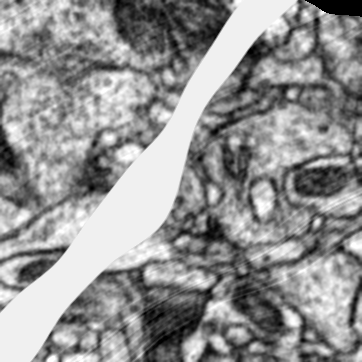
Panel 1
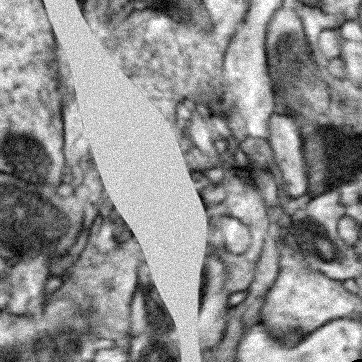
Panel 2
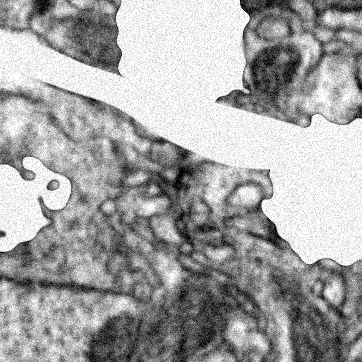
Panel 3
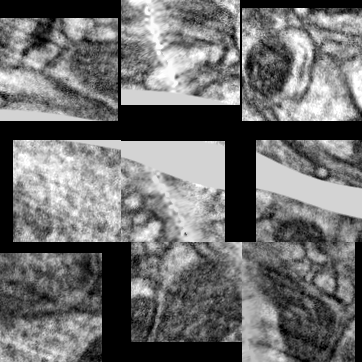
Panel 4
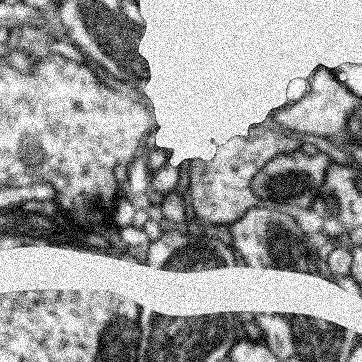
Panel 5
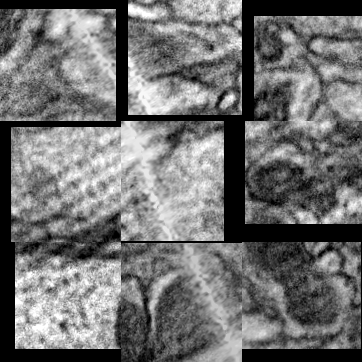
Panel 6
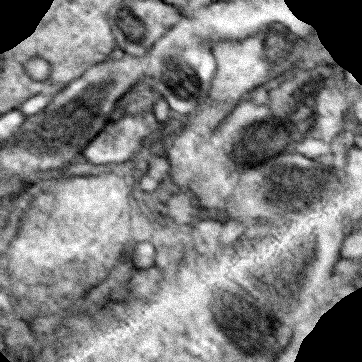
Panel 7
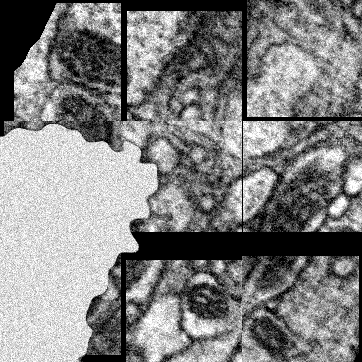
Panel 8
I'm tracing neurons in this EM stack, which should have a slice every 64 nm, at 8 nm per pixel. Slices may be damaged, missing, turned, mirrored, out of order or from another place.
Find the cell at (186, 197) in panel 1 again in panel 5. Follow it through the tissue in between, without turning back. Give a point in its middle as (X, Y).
(173, 202)

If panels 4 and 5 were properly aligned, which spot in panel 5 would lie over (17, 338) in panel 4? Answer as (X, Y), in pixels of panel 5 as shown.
(37, 304)

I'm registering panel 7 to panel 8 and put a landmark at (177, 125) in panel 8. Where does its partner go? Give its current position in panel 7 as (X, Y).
(161, 232)

